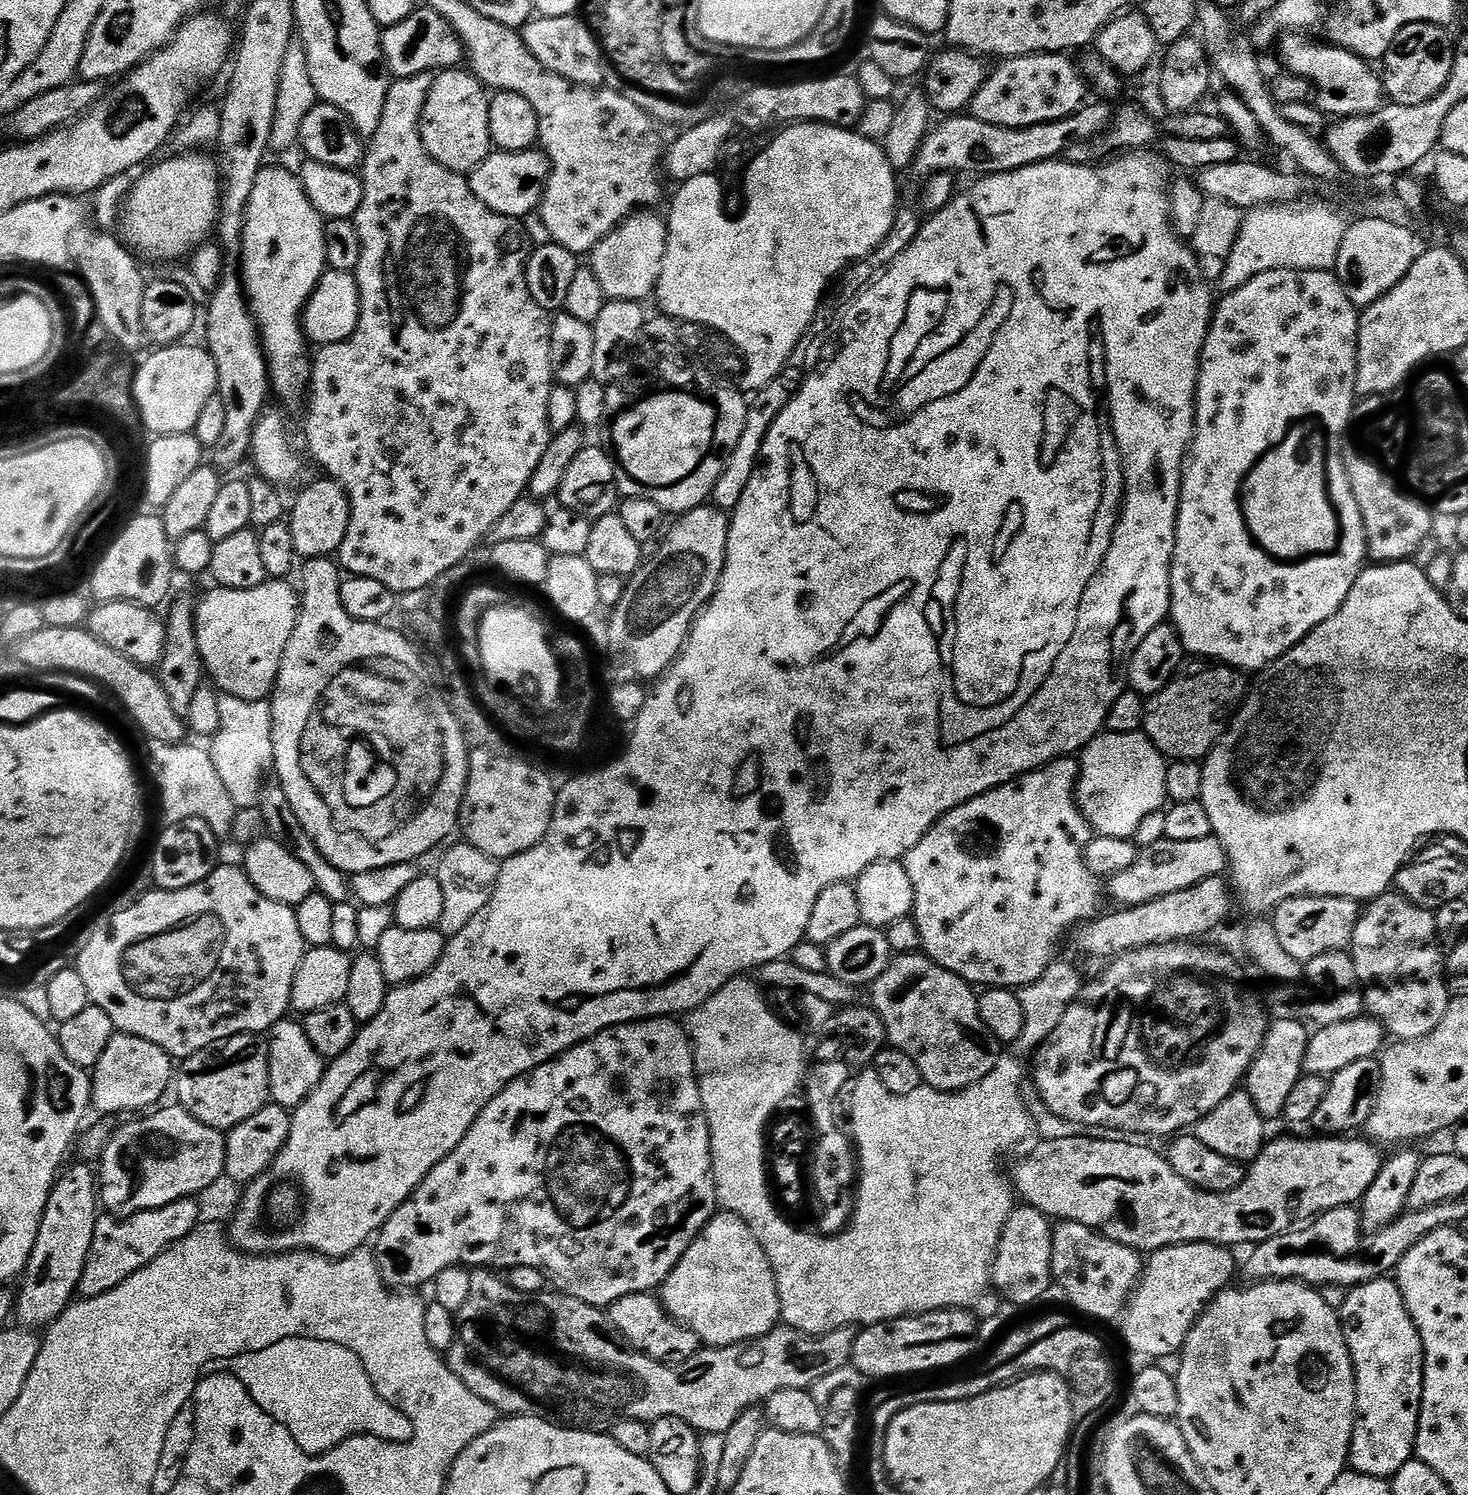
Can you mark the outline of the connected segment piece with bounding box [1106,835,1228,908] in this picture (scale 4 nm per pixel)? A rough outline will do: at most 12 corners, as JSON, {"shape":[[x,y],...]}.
{"shape":[[1216,836],[1165,838],[1134,866],[1107,877],[1106,892],[1133,908],[1206,878],[1224,876]]}

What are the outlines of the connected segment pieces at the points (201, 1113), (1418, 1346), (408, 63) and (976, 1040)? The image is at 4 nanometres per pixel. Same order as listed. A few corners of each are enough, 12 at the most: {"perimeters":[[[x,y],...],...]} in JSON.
{"perimeters":[[[235,1036],[175,1069],[179,1107],[227,1134],[270,1103],[268,1042]],[[1395,1279],[1348,1289],[1351,1471],[1416,1451],[1424,1347]],[[420,6],[380,33],[389,73],[465,63],[442,14]],[[923,954],[871,984],[887,1043],[927,1087],[997,1071],[973,985]]]}

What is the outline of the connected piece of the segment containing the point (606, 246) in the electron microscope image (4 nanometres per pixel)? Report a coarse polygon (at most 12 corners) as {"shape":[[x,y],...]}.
{"shape":[[640,210],[590,254],[608,300],[647,301],[666,258],[663,215]]}

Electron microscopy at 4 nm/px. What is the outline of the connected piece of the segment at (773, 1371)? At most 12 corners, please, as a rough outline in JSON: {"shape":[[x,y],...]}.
{"shape":[[472,1272],[448,1367],[505,1417],[723,1434],[847,1369],[857,1329],[629,1348],[605,1309]]}

